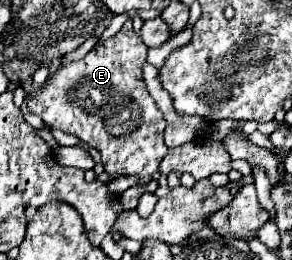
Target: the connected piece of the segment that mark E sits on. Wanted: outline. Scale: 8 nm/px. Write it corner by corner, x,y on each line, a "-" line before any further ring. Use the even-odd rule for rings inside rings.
128,20
120,32
108,40
102,40
94,50
90,50
82,60
74,60
62,64
46,84
46,88
28,100
28,108
32,114
38,114
48,128
60,128
66,134
72,134
92,148
96,148
102,156
104,170
108,174
126,172
128,176
140,176
140,186
150,182
150,176
158,170
162,158
168,148
164,144
164,116
158,112
152,96
146,92
146,84
142,80
142,64
146,62
148,48
142,44
140,36
132,28
132,20

